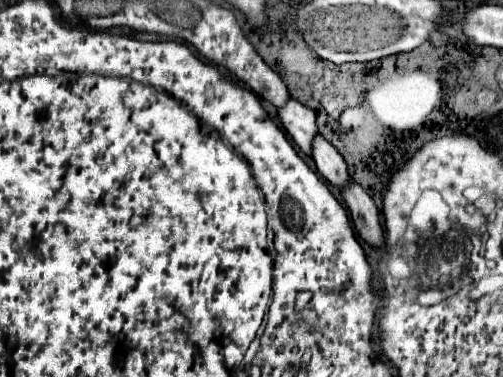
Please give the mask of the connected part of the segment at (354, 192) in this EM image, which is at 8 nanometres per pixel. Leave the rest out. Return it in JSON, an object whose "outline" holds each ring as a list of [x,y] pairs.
{"outline":[[[351,182],[347,190],[343,190],[343,198],[351,210],[351,220],[357,234],[373,248],[381,250],[385,246],[385,234],[379,224],[379,212],[375,202],[357,182]]]}

